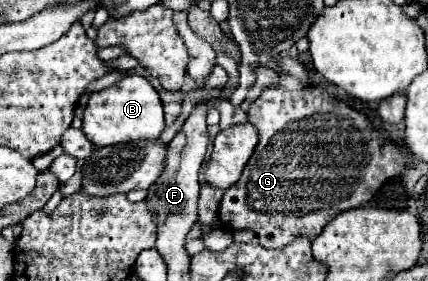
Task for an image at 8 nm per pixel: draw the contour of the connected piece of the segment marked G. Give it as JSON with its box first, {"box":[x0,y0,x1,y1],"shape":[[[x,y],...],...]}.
{"box":[218,87,410,249],"shape":[[[304,87],[300,91],[266,89],[262,97],[252,103],[248,121],[258,127],[260,141],[238,183],[224,191],[218,217],[230,231],[252,229],[260,245],[268,245],[266,249],[280,249],[300,235],[314,241],[330,219],[368,203],[386,181],[402,177],[410,163],[408,149],[400,149],[396,141],[382,141],[370,127],[366,115],[334,99],[322,87]]]}

